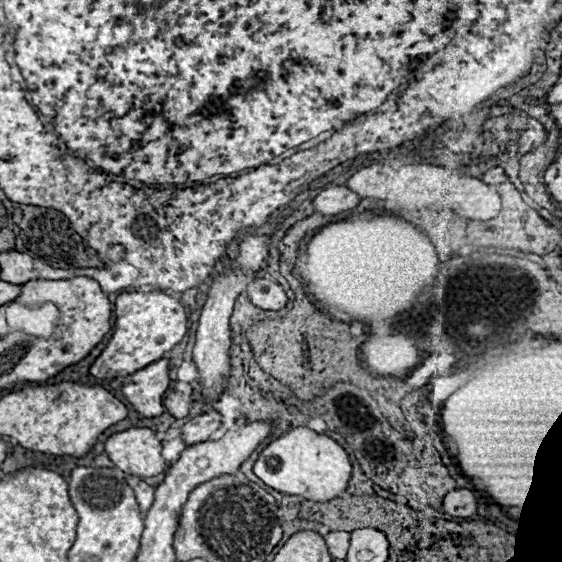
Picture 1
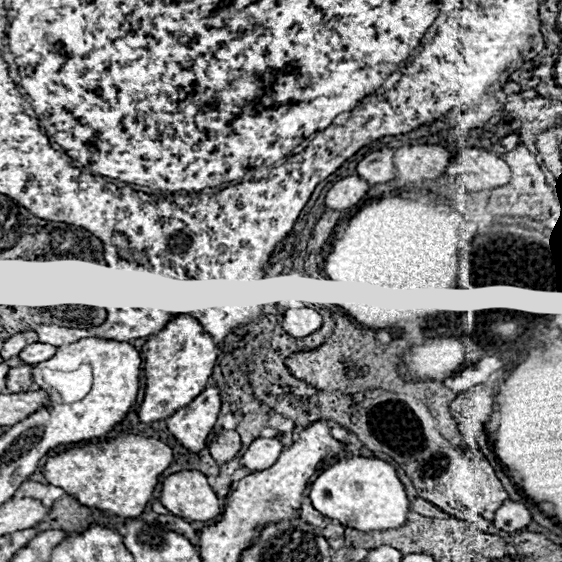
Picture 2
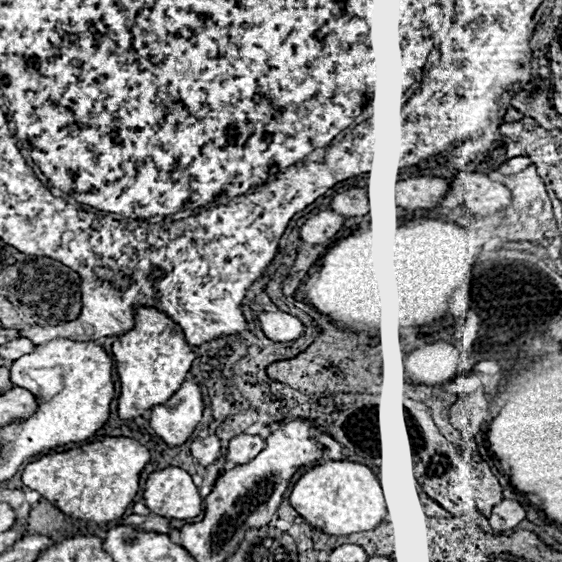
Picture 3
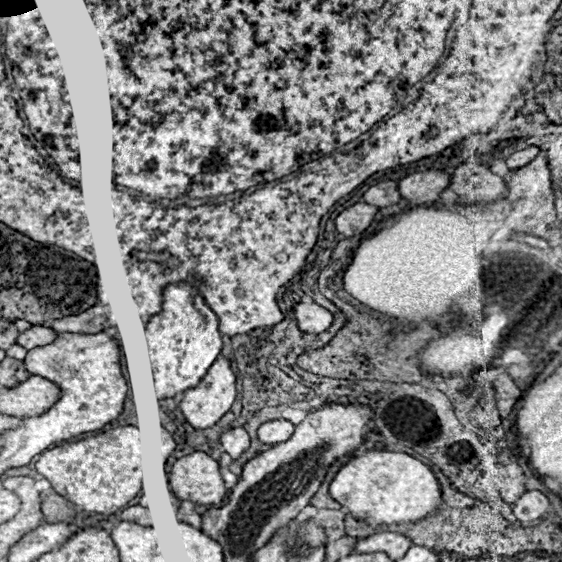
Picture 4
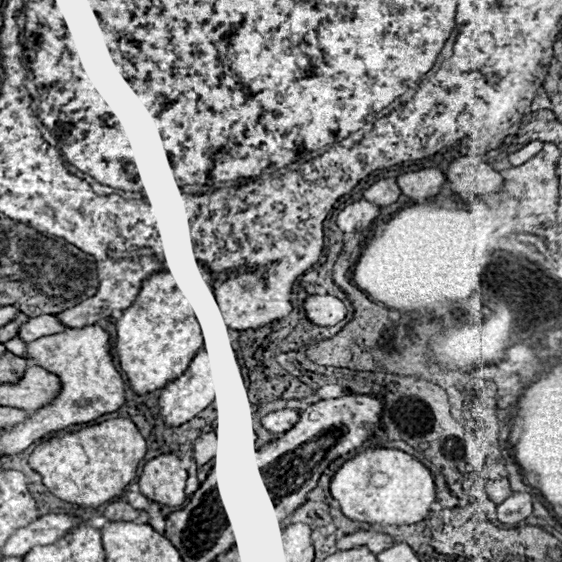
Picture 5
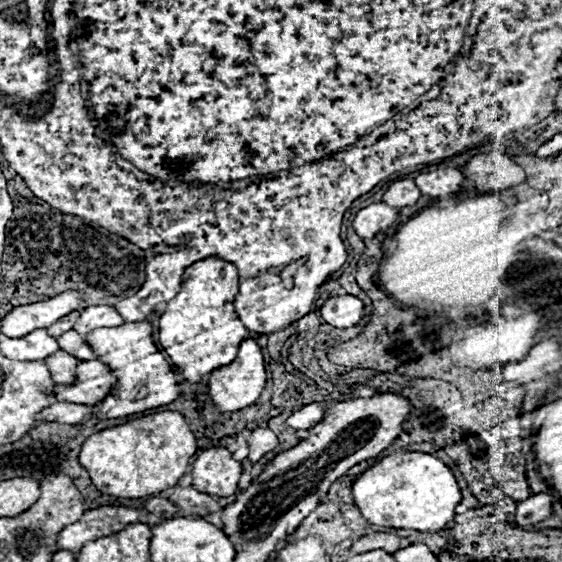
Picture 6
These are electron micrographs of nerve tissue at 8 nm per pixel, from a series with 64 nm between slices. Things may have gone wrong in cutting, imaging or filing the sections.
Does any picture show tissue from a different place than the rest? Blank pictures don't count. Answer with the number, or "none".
none

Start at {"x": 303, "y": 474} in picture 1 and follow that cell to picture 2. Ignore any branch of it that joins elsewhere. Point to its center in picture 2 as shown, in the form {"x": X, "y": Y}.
{"x": 364, "y": 494}

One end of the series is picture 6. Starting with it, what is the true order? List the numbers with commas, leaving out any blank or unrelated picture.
6, 5, 4, 3, 2, 1

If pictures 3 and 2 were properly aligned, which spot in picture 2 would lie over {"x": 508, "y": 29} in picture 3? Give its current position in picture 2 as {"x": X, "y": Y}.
{"x": 516, "y": 0}

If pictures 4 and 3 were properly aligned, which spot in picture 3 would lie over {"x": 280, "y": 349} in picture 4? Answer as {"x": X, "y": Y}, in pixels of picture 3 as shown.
{"x": 253, "y": 359}

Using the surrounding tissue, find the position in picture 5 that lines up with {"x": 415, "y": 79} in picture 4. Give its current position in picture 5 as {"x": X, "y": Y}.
{"x": 416, "y": 77}

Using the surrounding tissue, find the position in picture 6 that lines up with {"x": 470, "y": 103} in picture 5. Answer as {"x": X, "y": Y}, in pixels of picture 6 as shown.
{"x": 493, "y": 102}

